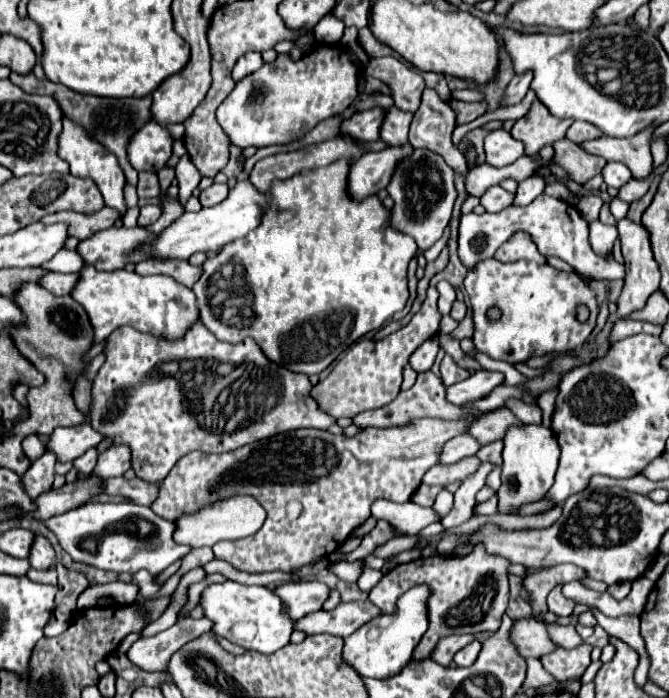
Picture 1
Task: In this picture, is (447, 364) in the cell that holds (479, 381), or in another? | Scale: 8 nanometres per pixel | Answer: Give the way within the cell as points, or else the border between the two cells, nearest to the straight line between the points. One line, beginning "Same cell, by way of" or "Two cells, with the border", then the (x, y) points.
Two cells, with the border (447, 387), (460, 383), (462, 380), (468, 379), (471, 375)

